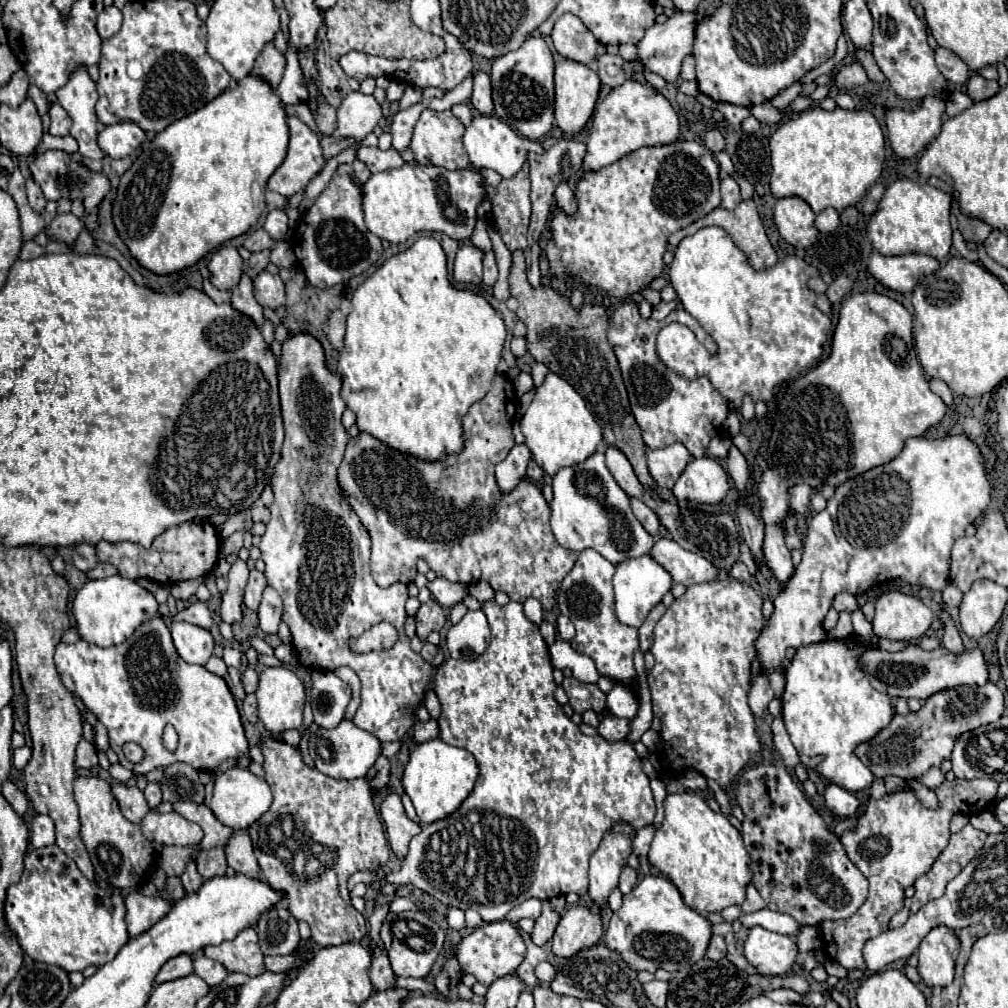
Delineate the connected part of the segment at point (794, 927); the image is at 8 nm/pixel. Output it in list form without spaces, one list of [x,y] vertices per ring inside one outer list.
[[[761,909],[757,913],[743,915],[739,921],[743,923],[743,927],[749,927],[749,929],[755,925],[761,925],[769,931],[777,931],[777,933],[783,933],[789,937],[797,937],[801,931],[801,925],[793,917],[779,913],[779,911],[771,911],[771,909]]]

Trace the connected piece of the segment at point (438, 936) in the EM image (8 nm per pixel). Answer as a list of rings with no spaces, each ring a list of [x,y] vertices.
[[[389,921],[383,923],[383,929],[381,929],[381,939],[385,945],[389,945],[387,955],[389,955],[393,973],[401,977],[427,977],[443,947],[443,937],[445,937],[445,931],[439,927],[439,933],[435,933],[431,941],[431,949],[415,951],[393,933]]]

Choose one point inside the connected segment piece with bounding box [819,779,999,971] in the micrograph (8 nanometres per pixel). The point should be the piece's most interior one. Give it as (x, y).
(895, 841)

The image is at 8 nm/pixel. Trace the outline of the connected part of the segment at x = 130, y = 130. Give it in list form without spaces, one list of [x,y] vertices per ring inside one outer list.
[[[131,121],[103,127],[97,137],[97,143],[103,149],[103,153],[113,159],[131,155],[143,141],[145,141],[145,131]]]

